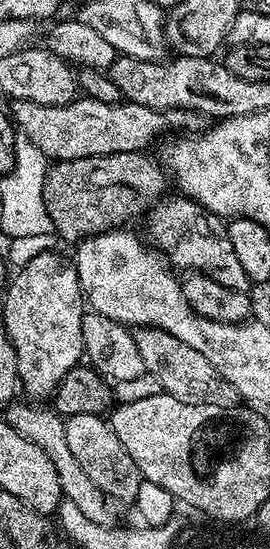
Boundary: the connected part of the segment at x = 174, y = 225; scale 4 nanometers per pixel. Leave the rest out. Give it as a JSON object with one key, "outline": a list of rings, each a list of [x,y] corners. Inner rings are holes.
{"outline":[[[166,198],[159,207],[161,210],[161,244],[159,245],[167,254],[168,262],[178,272],[194,271],[209,275],[215,281],[219,281],[219,285],[227,285],[227,289],[248,292],[251,284],[242,262],[238,260],[234,246],[231,245],[228,222],[220,215],[210,215],[194,199],[176,198]]]}

